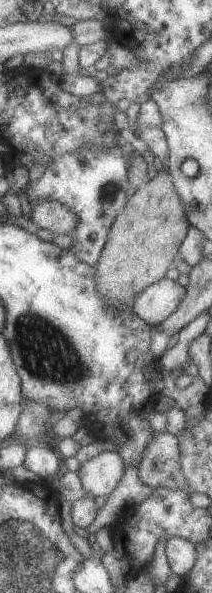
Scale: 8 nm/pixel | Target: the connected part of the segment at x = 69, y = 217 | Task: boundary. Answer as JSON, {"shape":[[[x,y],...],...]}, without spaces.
{"shape":[[[51,201],[36,205],[32,208],[31,218],[34,223],[41,228],[51,230],[57,234],[72,235],[73,231],[79,227],[79,215],[63,205],[61,201]]]}

